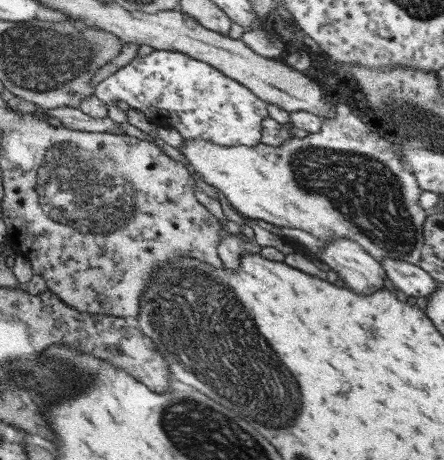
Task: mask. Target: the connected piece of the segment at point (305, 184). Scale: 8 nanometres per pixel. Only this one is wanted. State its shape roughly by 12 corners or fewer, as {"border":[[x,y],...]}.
{"border":[[345,104],[281,146],[183,140],[243,217],[417,264],[428,212]]}

